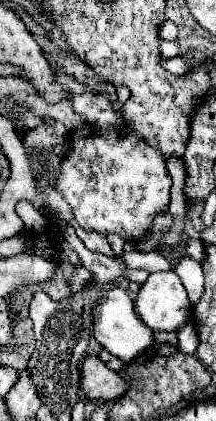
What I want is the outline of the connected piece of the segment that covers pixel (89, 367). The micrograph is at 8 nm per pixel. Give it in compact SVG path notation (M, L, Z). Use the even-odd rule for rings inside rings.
M88 356L82 364L82 390L90 400L108 402L124 396L128 384L118 372L110 370L98 356Z

